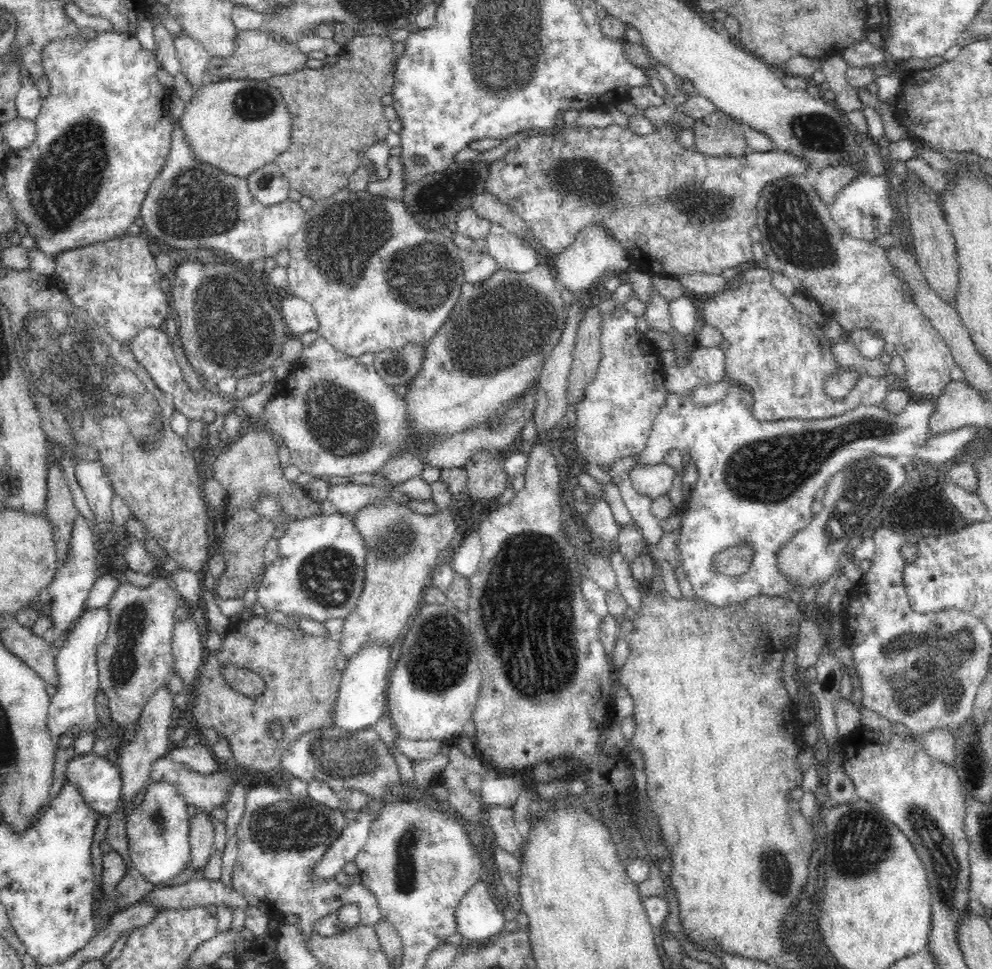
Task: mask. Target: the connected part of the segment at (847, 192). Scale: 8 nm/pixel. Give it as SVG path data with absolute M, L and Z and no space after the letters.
M868 176L852 180L837 192L830 204L830 214L834 222L843 231L858 240L873 242L886 233L890 233L893 208L890 204L888 185L885 176Z

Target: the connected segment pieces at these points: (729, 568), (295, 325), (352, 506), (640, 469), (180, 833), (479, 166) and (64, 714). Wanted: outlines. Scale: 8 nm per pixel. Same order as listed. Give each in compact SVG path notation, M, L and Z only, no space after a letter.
M750 541L748 544L736 544L736 546L727 548L724 553L714 556L712 566L719 573L729 577L743 575L751 567L754 555L754 545Z
M287 292L281 293L276 300L280 300L279 312L292 335L300 337L310 330L318 330L317 316L306 300Z
M349 482L339 485L330 485L328 499L334 504L337 512L352 518L366 501L374 496L394 496L397 492L384 491L374 487L374 485Z
M662 462L657 465L638 465L631 470L631 483L638 494L651 500L670 490L676 472Z
M151 780L143 785L147 789L144 800L134 808L126 820L126 837L133 867L146 879L158 885L174 880L189 868L191 819L186 811L188 803L176 787L167 781Z
M464 160L464 162L454 162L449 168L421 178L406 185L402 197L407 208L410 209L420 223L439 229L447 227L448 222L456 219L456 214L461 209L466 210L472 206L472 198L478 194L486 193L485 180L488 176L490 163L486 161Z
M89 609L80 616L80 620L71 630L64 645L57 651L55 659L56 671L59 675L60 687L51 697L48 706L48 729L57 744L60 736L79 728L80 731L91 732L96 736L98 722L95 705L95 692L99 689L99 671L97 668L97 648L109 632L109 609Z

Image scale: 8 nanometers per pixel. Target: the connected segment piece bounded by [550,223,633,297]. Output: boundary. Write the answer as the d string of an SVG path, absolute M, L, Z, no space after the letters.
M593 223L585 225L584 228L577 233L577 238L573 244L564 250L564 253L551 257L550 264L552 270L556 271L560 282L564 284L564 288L576 296L585 291L591 291L602 276L612 274L625 274L632 267L632 260L628 257L627 250L620 242L616 241L614 236L603 228L602 224Z

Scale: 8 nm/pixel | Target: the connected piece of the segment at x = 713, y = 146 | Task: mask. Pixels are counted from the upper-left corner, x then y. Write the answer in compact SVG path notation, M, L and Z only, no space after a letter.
M716 110L702 120L696 120L696 151L713 157L741 157L747 152L743 126L732 117Z

